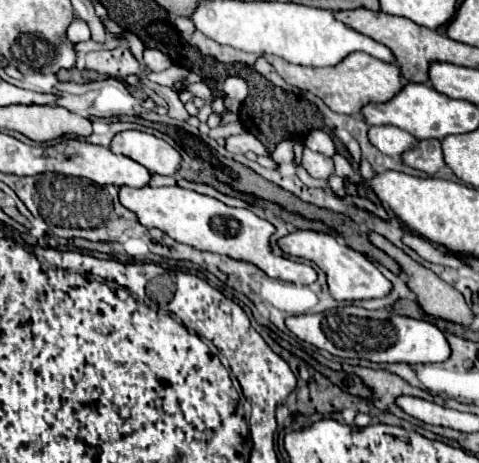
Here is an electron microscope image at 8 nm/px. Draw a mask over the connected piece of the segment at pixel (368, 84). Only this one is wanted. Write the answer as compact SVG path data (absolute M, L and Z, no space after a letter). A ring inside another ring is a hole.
M350 53L334 67L302 67L302 65L286 63L280 57L272 57L272 55L262 55L262 57L274 67L274 71L288 85L294 85L298 89L314 93L336 113L360 115L362 105L384 103L388 99L392 99L402 89L402 79L400 79L398 67L394 63L380 61L368 53Z

